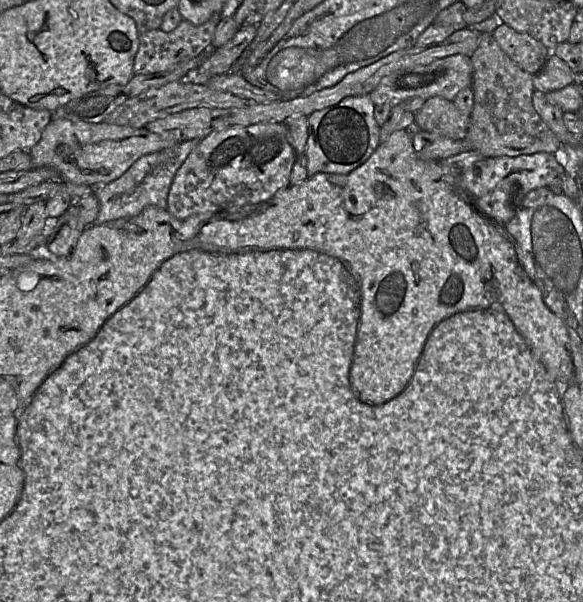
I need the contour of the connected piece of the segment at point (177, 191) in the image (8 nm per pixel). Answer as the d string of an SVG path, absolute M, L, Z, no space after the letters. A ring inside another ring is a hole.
M262 122L250 126L235 125L215 130L200 140L177 170L171 183L168 212L179 220L196 214L214 214L256 204L270 199L278 190L290 185L296 152L286 138L283 123Z

